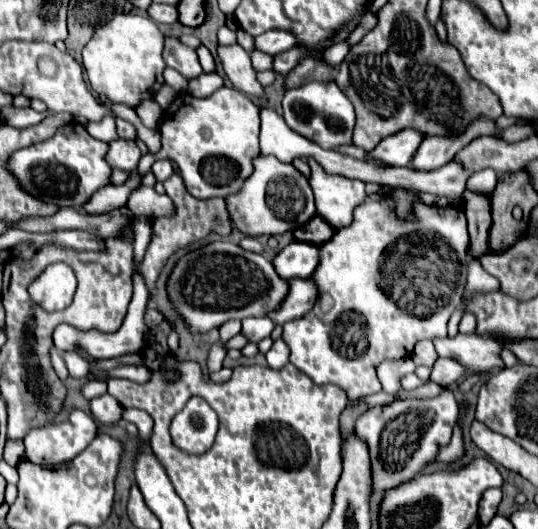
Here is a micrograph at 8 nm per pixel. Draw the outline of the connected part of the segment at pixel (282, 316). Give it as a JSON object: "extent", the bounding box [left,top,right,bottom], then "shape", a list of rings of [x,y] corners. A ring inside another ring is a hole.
{"extent":[269,278,317,324],"shape":[[[293,278],[289,280],[289,284],[291,288],[285,302],[281,304],[277,312],[269,314],[269,318],[275,324],[285,324],[289,320],[305,316],[305,312],[313,308],[313,300],[317,300],[317,284],[313,284],[313,278],[305,278],[305,280]]]}

